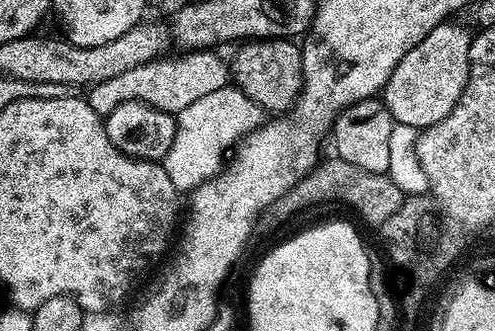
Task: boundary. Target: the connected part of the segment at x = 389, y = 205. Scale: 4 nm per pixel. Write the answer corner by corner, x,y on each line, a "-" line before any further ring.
339,158
321,159
316,167
311,168
294,187
286,190
256,220
255,235
268,236
275,228
280,228
287,222
288,216
300,212
303,208
312,208
315,204
328,204
337,200
340,204
349,204
368,224
381,226
386,223
399,206
406,199
390,176
382,172
367,172
358,170
358,166
350,166
350,162

